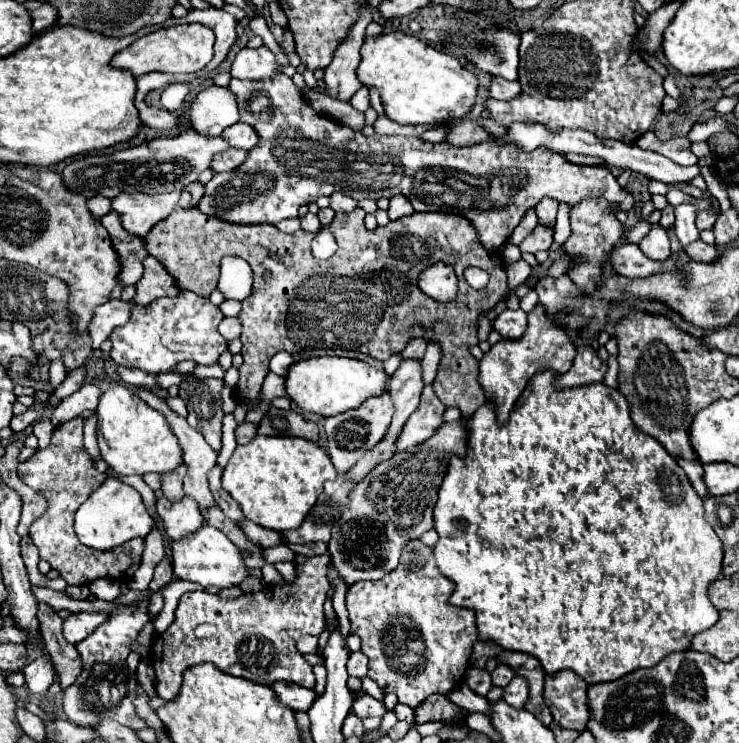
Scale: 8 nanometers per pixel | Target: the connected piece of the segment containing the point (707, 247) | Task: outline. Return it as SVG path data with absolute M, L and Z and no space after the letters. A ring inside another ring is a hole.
M702 240L690 244L684 248L688 252L688 256L696 262L714 262L714 258L718 258L718 250L714 244L706 244Z

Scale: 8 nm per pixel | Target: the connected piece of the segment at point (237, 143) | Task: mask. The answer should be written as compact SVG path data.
M236 122L236 124L228 126L228 130L224 130L222 136L230 142L230 146L242 148L242 150L250 150L258 142L256 130L252 130L252 126L248 126L244 122Z

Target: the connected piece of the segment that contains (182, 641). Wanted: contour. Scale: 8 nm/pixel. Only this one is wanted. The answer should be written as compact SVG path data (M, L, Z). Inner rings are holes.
M328 554L312 556L312 558L298 556L298 562L296 562L298 578L292 584L282 582L278 586L270 586L256 594L244 594L236 600L222 600L208 590L196 590L196 592L182 594L178 608L176 608L174 622L168 626L166 632L158 634L152 644L150 658L152 658L152 666L156 670L156 690L158 690L160 698L164 698L164 700L176 698L180 692L180 686L182 686L184 670L188 670L190 666L196 666L196 664L204 664L204 662L214 664L218 670L222 670L226 674L242 676L250 682L264 684L264 686L272 686L272 682L286 680L286 682L300 684L304 688L314 688L316 678L314 678L312 666L298 652L296 640L306 634L318 636L324 628L322 604L326 600L326 592L330 590L330 584L326 578L328 562L330 562Z

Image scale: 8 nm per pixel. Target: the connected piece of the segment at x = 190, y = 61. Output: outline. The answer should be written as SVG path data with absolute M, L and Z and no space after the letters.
M180 24L156 30L152 34L146 34L138 38L134 44L124 48L112 58L112 68L128 70L134 78L148 74L148 72L168 72L168 74L190 74L202 70L210 58L212 58L212 46L214 46L214 32L208 26L202 24Z

